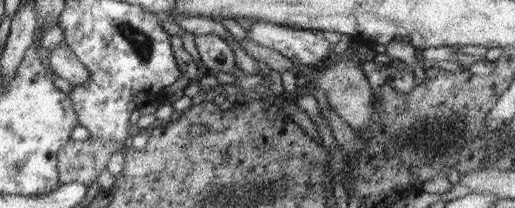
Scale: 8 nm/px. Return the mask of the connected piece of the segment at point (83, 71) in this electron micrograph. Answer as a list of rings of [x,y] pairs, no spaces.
[[[66,44],[52,49],[48,59],[53,73],[67,79],[71,84],[83,84],[89,80],[86,66]]]

